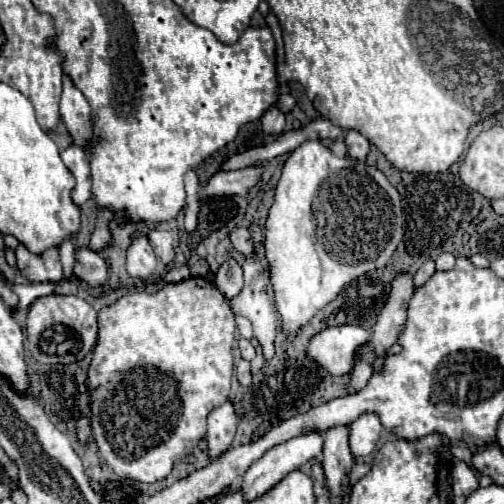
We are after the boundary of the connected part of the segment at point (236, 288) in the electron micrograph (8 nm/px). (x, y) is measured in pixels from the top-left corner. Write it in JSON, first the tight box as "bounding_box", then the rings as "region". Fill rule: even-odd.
{"bounding_box":[214,258,244,298],"region":[[[228,258],[226,262],[220,264],[220,270],[216,272],[216,280],[214,282],[216,282],[216,286],[220,288],[220,292],[226,298],[234,298],[244,286],[242,266],[234,258]]]}

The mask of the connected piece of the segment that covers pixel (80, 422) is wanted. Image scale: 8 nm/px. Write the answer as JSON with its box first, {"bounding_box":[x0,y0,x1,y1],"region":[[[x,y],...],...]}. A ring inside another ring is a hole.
{"bounding_box":[76,416,92,444],"region":[[[86,416],[76,420],[76,436],[78,436],[80,444],[90,444],[92,442],[92,426],[90,426],[90,420]]]}

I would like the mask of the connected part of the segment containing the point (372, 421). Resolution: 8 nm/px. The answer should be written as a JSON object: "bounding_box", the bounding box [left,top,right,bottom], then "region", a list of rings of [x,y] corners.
{"bounding_box":[348,414,382,458],"region":[[[366,414],[366,416],[360,416],[358,420],[354,420],[350,424],[350,434],[348,434],[348,444],[350,444],[352,454],[356,458],[368,456],[376,448],[380,432],[382,432],[382,424],[380,424],[378,416],[374,416],[374,414]]]}

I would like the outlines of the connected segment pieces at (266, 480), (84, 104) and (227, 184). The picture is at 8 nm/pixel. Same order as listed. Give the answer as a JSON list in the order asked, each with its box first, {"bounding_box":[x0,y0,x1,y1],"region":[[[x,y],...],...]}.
[{"bounding_box":[240,432,322,502],"region":[[[312,432],[310,436],[298,436],[294,440],[288,440],[286,444],[274,446],[248,468],[240,488],[244,500],[252,502],[260,498],[272,486],[276,486],[288,472],[300,468],[310,458],[318,458],[320,454],[322,436],[318,432]]]},{"bounding_box":[60,76,90,148],"region":[[[62,76],[62,100],[60,100],[60,114],[62,120],[74,140],[74,144],[86,148],[90,142],[90,104],[84,94],[74,86],[70,76]]]},{"bounding_box":[200,166,262,198],"region":[[[248,166],[230,172],[218,172],[210,178],[210,182],[200,190],[200,198],[210,192],[210,196],[224,196],[224,194],[238,194],[246,196],[262,178],[262,166]]]}]

